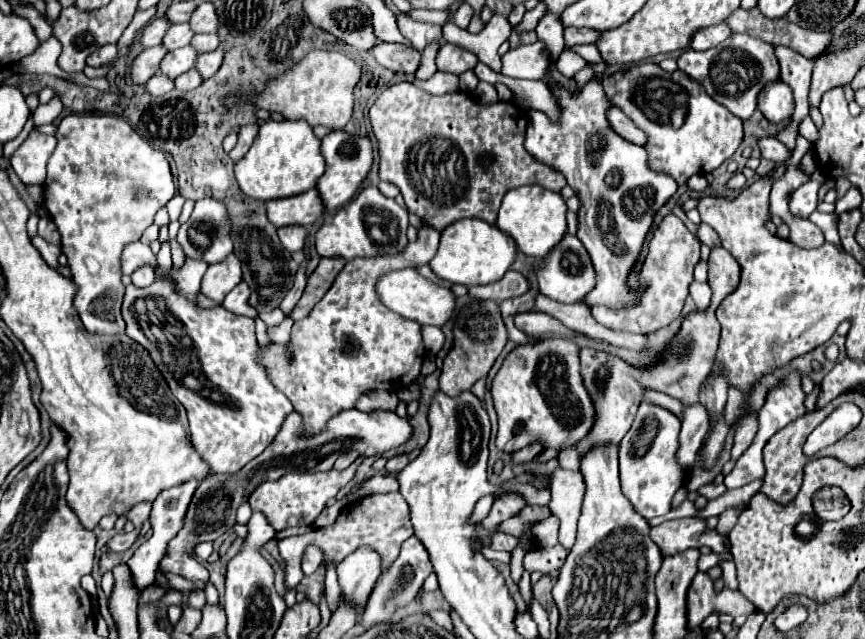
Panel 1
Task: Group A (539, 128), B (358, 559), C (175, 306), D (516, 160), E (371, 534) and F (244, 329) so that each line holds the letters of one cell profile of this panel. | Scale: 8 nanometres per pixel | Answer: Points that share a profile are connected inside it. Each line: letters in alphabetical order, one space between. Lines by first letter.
A
B
C F
D
E

